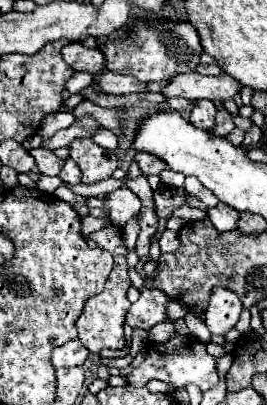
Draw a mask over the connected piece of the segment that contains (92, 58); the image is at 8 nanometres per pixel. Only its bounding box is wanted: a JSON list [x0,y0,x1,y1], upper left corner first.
[62,43,104,75]

